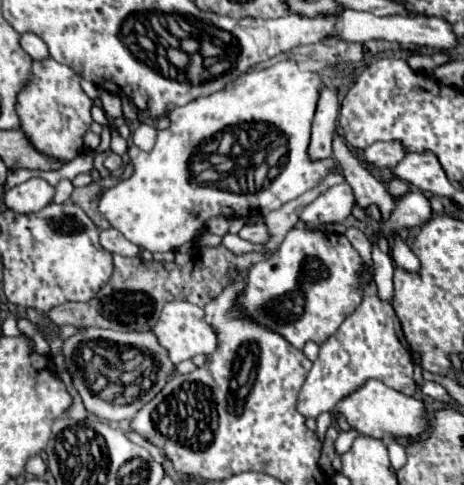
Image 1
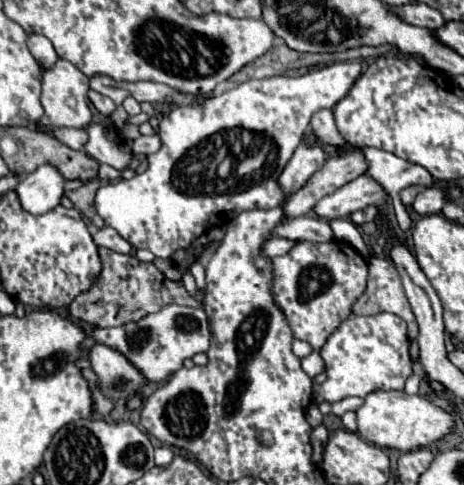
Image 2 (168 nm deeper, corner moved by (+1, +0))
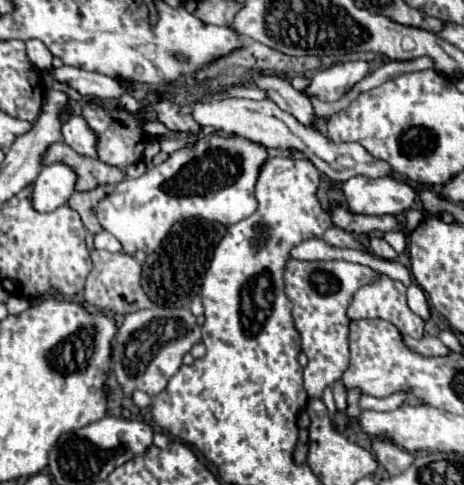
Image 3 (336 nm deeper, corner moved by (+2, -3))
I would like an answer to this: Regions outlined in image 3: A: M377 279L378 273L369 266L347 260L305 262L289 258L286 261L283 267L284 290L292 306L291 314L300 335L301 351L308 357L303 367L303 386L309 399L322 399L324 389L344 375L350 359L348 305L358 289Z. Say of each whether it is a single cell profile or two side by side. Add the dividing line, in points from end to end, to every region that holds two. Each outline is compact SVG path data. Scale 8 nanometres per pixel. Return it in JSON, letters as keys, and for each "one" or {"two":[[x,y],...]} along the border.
{"A":"one"}

